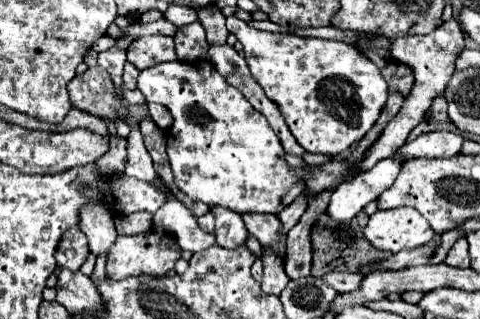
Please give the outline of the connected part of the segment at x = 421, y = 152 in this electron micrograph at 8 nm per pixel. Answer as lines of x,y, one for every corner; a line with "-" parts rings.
434,130
418,136
416,140
404,144
396,154
410,158
450,158
456,156
462,148
464,138
458,132
450,130

